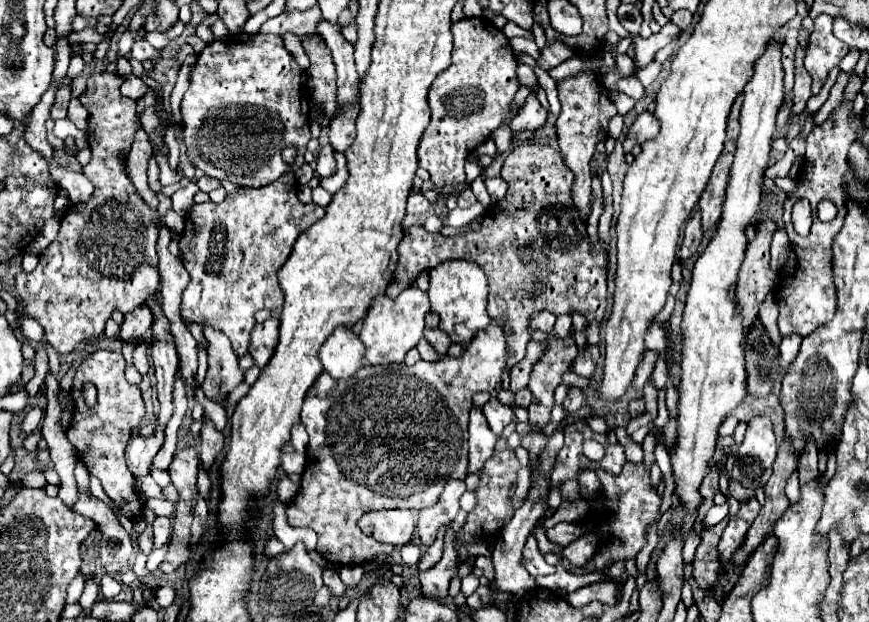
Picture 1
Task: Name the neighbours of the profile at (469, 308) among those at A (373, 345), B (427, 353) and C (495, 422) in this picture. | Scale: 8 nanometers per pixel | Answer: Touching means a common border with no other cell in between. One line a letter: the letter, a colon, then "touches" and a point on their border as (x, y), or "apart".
A: touches (428, 299)
B: apart
C: apart

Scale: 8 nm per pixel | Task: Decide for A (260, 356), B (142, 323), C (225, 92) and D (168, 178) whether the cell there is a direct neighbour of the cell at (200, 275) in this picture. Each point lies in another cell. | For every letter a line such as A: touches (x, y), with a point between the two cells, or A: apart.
A: touches (250, 337)
B: apart
C: touches (265, 185)
D: apart

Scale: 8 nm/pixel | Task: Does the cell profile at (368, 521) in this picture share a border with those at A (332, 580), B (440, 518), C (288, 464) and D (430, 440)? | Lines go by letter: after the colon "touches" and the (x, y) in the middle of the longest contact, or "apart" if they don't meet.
A: apart
B: touches (415, 525)
C: apart
D: touches (378, 510)

